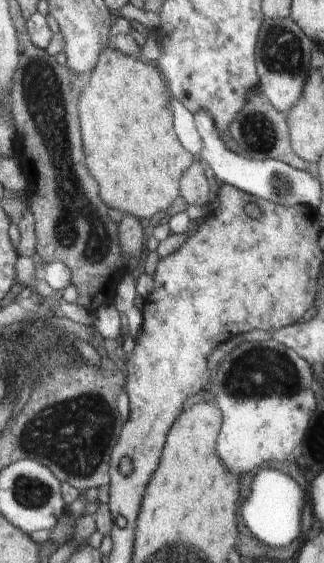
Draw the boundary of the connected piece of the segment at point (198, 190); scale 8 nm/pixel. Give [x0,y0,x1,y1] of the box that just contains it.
[180,159,210,206]

